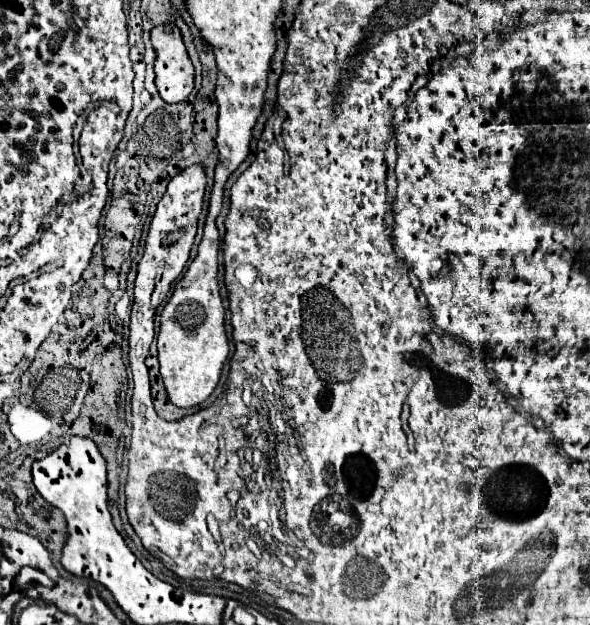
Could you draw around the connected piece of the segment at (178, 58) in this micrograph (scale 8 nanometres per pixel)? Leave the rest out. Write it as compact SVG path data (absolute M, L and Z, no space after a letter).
M177 25L151 29L155 57L155 85L165 103L181 103L193 91L193 65Z

